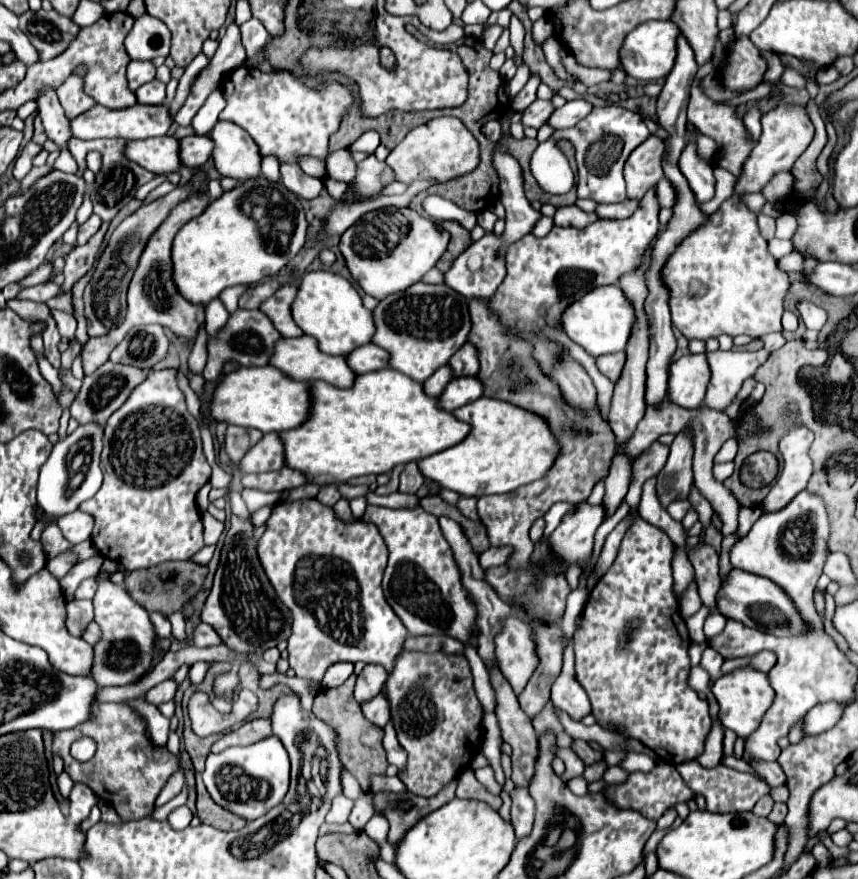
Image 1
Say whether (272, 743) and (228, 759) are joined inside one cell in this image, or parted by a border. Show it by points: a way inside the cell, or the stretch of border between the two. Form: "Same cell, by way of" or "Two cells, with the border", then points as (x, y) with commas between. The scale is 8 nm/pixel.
Same cell, by way of (250, 752)

